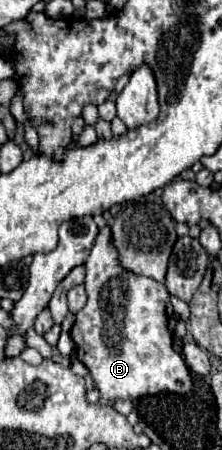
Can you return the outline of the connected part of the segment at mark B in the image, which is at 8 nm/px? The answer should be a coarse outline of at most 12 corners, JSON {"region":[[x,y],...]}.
{"region":[[107,225],[71,329],[99,403],[187,393],[167,287]]}

